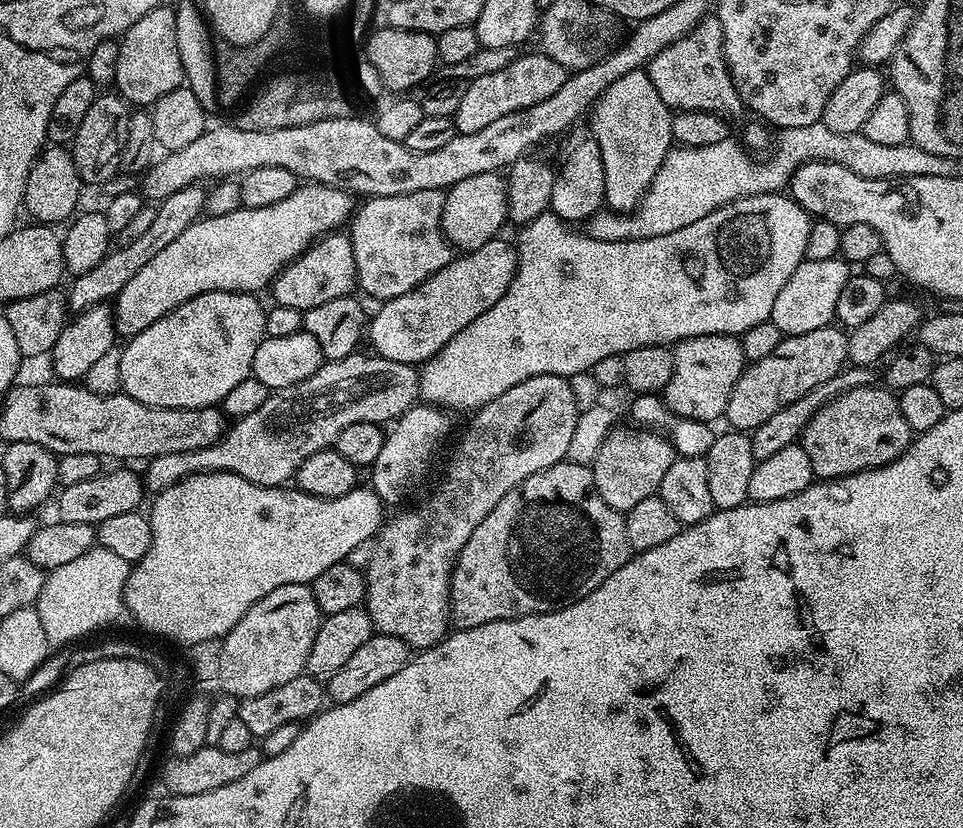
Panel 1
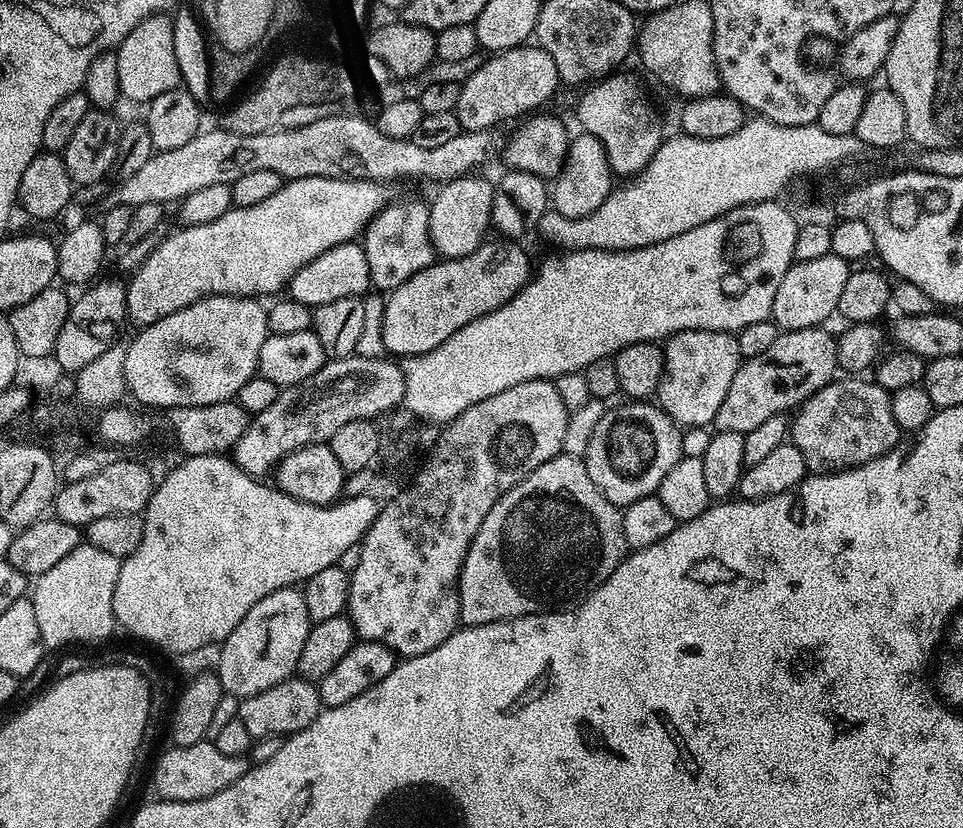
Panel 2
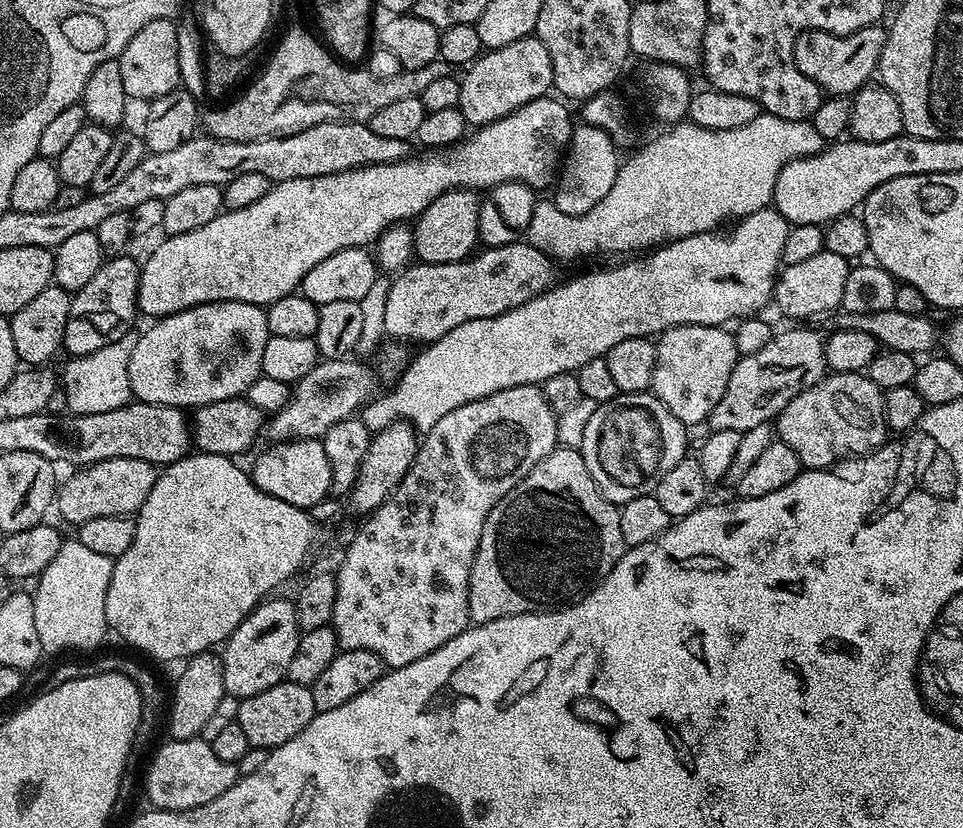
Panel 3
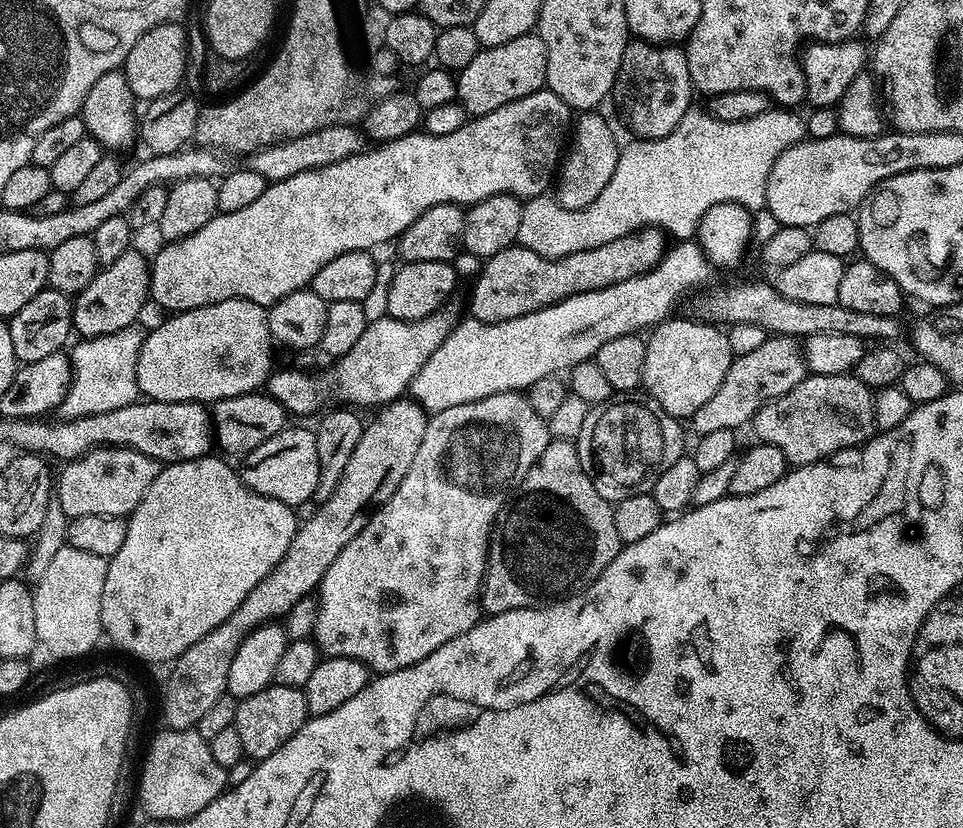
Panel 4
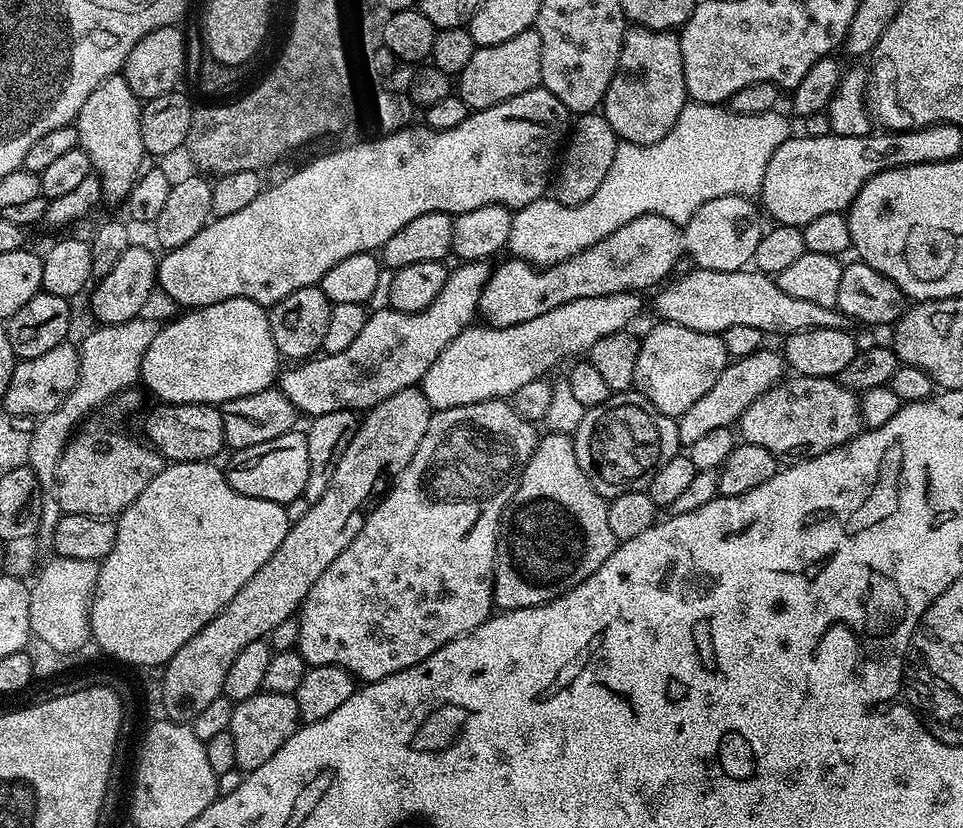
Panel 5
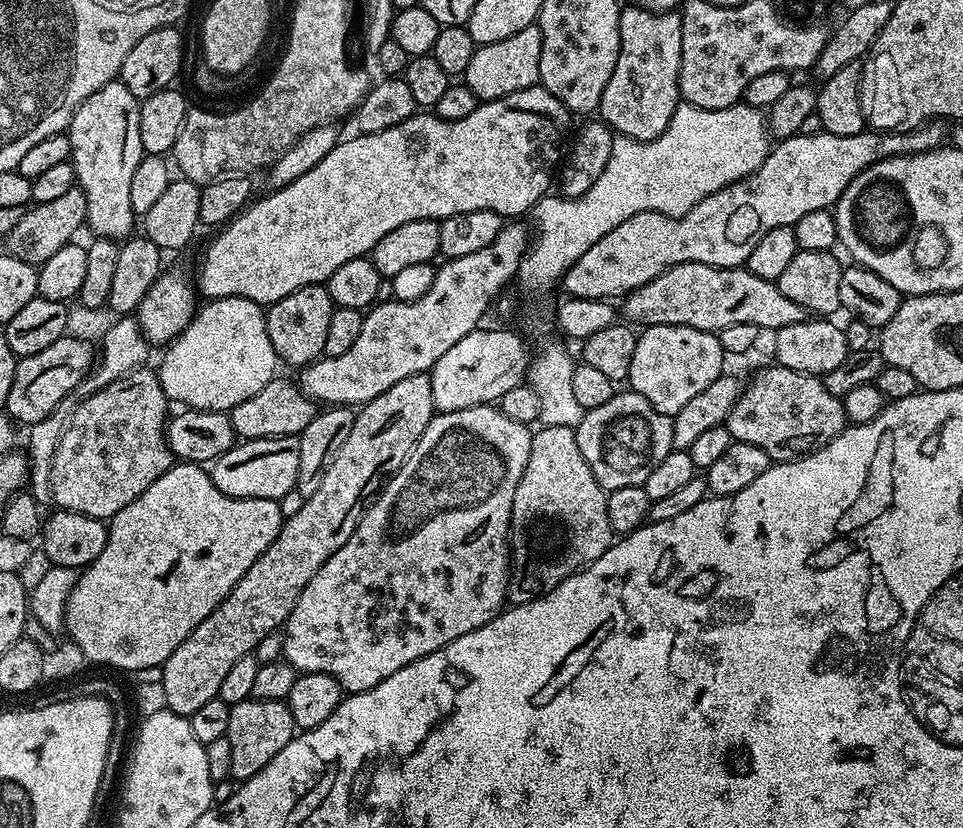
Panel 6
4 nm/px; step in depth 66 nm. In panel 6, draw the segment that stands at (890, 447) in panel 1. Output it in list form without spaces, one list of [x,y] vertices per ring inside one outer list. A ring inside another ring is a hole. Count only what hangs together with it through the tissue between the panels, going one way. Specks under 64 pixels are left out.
[[[779,366],[771,367],[762,369],[749,384],[746,384],[740,397],[734,402],[726,421],[733,441],[758,446],[758,450],[766,450],[770,458],[795,458],[817,452],[846,427],[843,399],[830,394],[830,390],[826,390],[823,379],[819,376]]]

